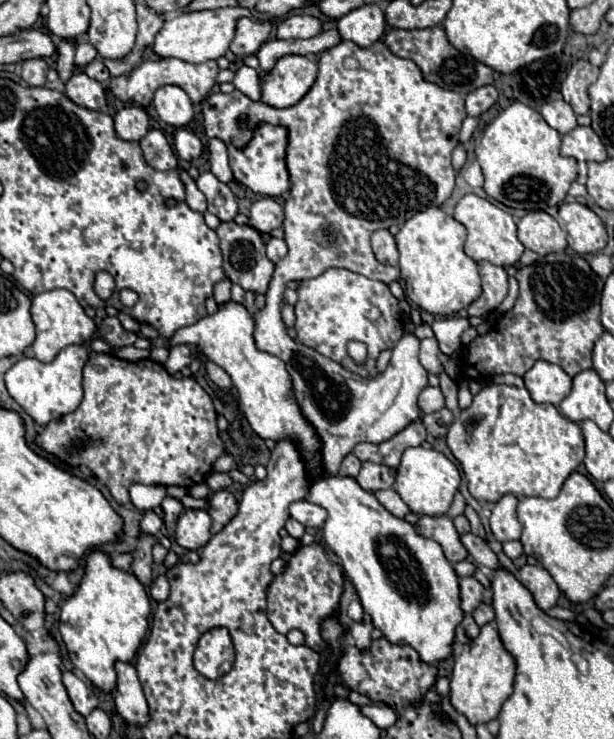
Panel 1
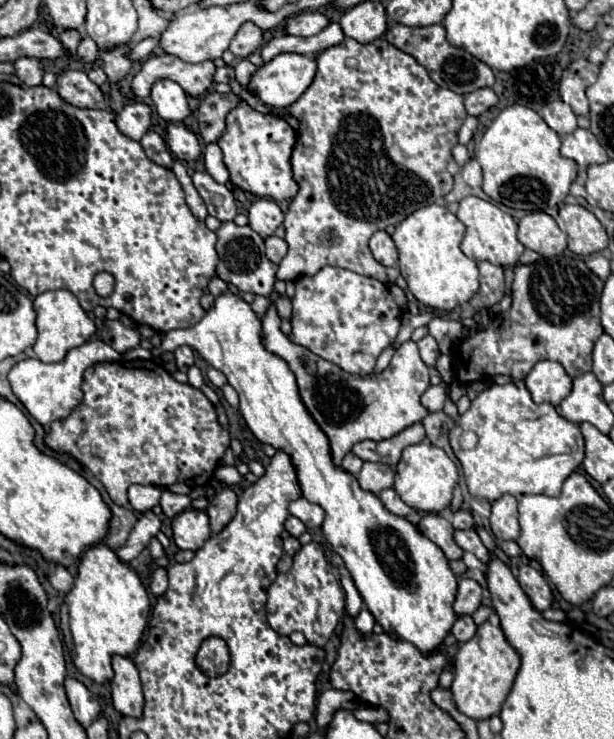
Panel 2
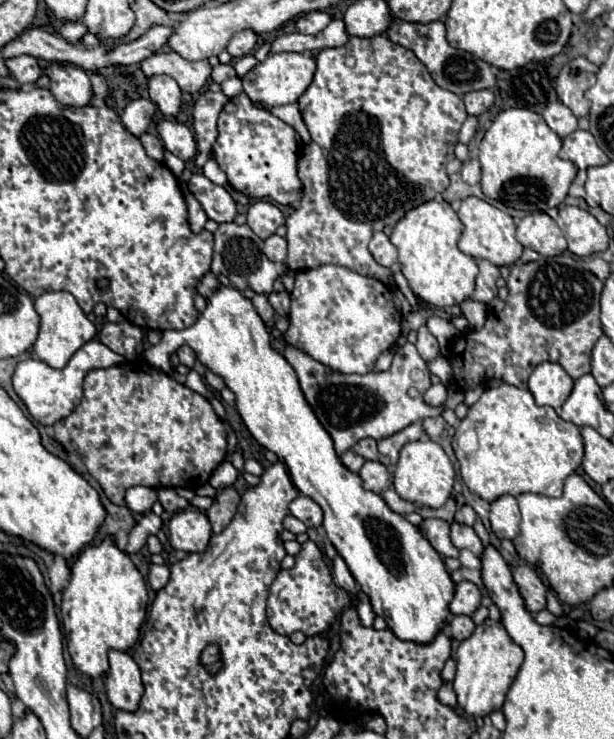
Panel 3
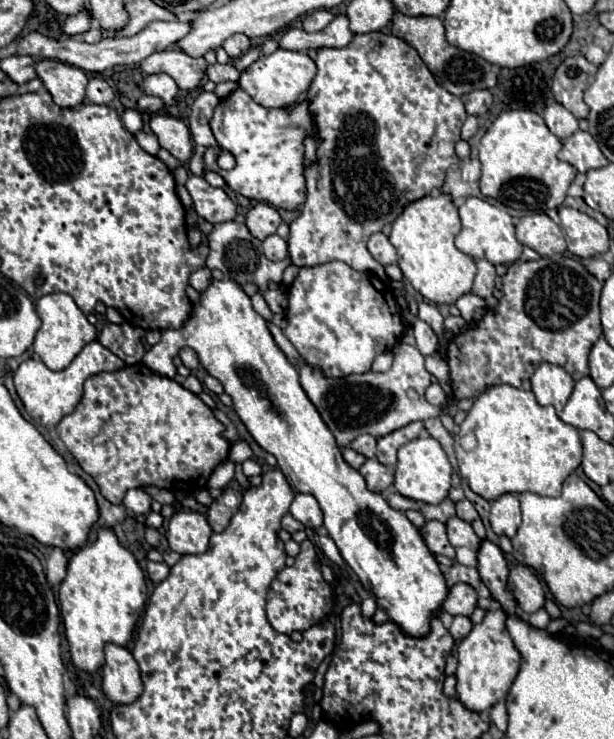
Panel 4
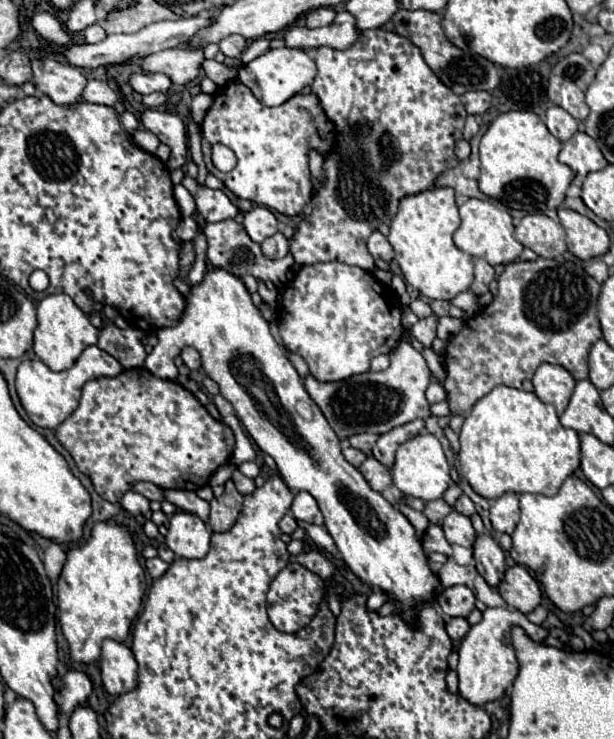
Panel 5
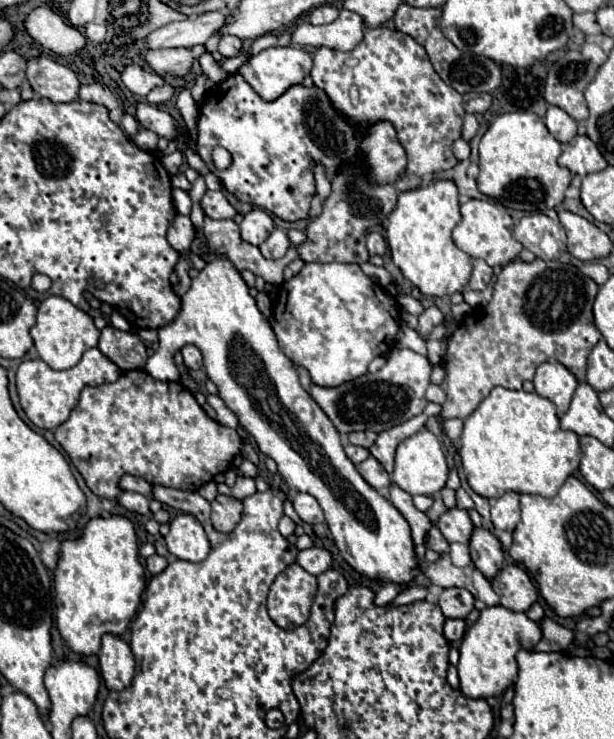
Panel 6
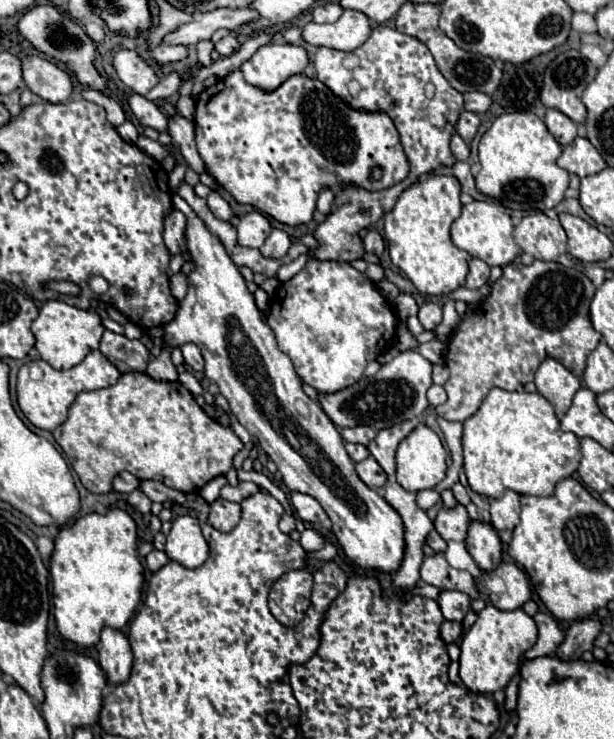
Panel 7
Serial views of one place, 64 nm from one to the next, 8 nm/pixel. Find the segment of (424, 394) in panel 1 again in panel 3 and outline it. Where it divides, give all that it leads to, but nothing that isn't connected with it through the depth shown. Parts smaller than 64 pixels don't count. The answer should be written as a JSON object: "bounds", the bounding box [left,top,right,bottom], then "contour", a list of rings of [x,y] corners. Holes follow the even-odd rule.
{"bounds":[424,384,446,406],"contour":[[[434,384],[426,390],[424,402],[430,406],[442,406],[446,402],[446,386],[444,384]]]}

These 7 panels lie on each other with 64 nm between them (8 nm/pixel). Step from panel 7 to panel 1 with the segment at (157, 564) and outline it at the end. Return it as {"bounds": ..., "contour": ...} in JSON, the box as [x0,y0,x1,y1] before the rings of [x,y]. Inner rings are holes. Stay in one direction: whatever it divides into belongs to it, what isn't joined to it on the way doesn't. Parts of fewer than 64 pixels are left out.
{"bounds":[150,576,170,602],"contour":[[[158,576],[150,588],[150,596],[156,600],[156,602],[164,602],[170,594],[170,584],[166,580],[166,576]]]}

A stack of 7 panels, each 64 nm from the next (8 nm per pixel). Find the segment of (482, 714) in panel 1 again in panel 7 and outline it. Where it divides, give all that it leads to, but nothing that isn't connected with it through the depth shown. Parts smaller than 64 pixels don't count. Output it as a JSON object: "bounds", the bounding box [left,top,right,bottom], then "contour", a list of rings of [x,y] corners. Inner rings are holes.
{"bounds":[460,604,538,694],"contour":[[[486,604],[482,612],[478,612],[478,620],[464,634],[460,642],[460,678],[464,686],[474,694],[494,694],[496,690],[504,690],[510,678],[518,672],[520,658],[526,650],[536,644],[538,628],[534,620],[524,610],[504,612]]]}

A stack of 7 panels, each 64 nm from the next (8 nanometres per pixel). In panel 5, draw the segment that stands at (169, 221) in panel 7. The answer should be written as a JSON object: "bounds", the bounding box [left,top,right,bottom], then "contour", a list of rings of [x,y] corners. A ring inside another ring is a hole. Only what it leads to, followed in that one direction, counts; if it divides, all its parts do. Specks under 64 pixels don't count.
{"bounds":[172,217,200,243],"contour":[[[183,217],[181,220],[181,224],[184,224],[184,229],[174,230],[172,233],[172,237],[178,243],[185,243],[188,240],[192,240],[198,232],[200,232],[200,226],[198,226],[198,222],[193,220],[191,217]]]}

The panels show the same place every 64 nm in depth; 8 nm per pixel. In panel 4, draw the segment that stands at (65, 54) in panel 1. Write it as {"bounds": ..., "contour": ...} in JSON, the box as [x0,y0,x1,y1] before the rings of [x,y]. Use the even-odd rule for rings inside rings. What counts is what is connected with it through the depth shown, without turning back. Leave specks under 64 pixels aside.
{"bounds":[62,10,92,36],"contour":[[[84,10],[76,16],[68,16],[66,22],[64,22],[62,32],[68,34],[68,36],[78,36],[78,34],[84,34],[86,30],[90,30],[90,26],[92,26],[92,18],[90,18],[88,10]]]}

